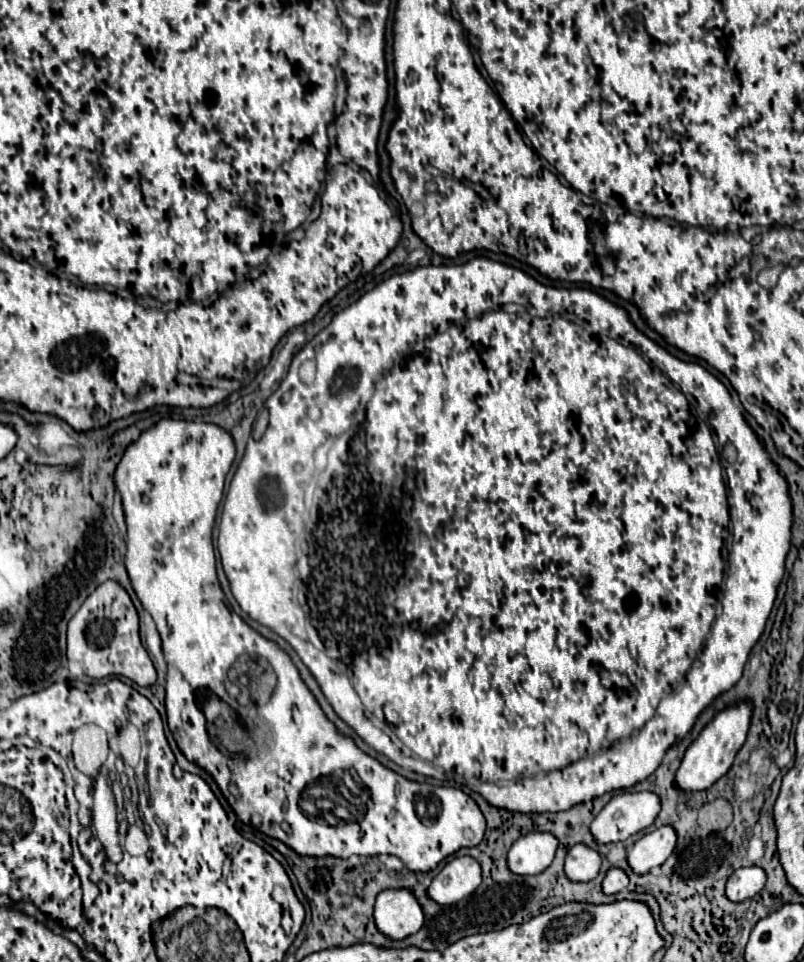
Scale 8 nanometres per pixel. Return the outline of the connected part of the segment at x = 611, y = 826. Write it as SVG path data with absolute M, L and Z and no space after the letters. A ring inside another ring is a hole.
M624 792L622 796L614 796L602 810L600 814L594 818L590 830L594 834L594 838L600 844L610 844L610 842L620 842L630 838L632 834L648 828L654 824L656 816L660 812L660 798L656 798L656 794L652 792Z

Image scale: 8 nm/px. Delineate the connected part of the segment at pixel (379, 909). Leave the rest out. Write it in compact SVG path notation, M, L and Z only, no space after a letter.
M388 888L376 898L374 920L380 932L392 940L402 940L420 930L424 910L410 888Z

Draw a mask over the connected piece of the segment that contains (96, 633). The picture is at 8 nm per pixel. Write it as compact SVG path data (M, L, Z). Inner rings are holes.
M116 580L100 584L72 616L68 624L68 660L80 662L90 678L126 676L138 686L152 686L156 682L156 670L140 640L138 612L128 592Z

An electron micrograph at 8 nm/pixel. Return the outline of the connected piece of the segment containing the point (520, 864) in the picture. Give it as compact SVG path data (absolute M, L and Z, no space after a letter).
M548 832L524 834L512 844L508 852L508 868L514 874L540 874L550 866L558 844L560 842L556 842L556 836Z

